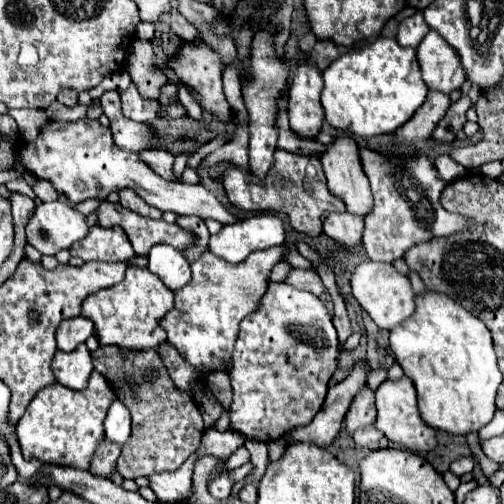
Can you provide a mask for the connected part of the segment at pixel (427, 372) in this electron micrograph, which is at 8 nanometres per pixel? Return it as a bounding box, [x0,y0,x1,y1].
[390,290,502,434]

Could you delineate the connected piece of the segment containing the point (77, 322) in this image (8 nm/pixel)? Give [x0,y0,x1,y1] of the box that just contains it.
[56,318,94,352]

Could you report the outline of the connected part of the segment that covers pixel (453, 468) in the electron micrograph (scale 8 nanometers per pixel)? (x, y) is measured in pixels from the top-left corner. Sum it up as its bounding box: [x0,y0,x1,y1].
[450,456,474,476]

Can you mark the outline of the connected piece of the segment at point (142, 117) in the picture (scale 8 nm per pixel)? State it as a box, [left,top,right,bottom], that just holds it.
[122,84,160,122]

